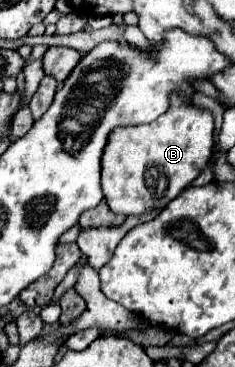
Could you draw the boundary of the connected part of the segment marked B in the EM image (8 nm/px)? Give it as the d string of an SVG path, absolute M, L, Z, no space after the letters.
M175 96L173 106L153 124L119 126L111 132L101 160L101 188L115 214L141 216L163 210L209 164L213 156L213 118L195 106L183 106Z

